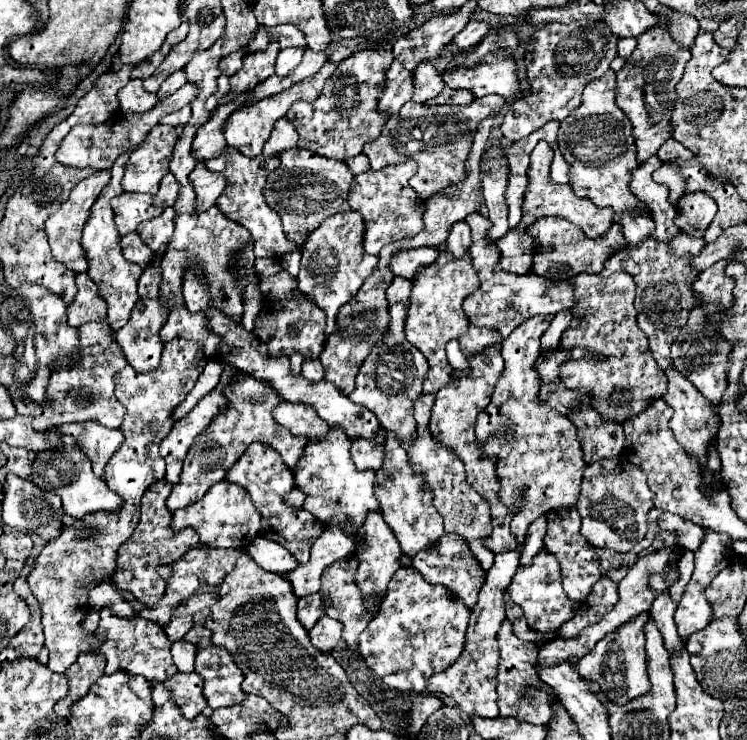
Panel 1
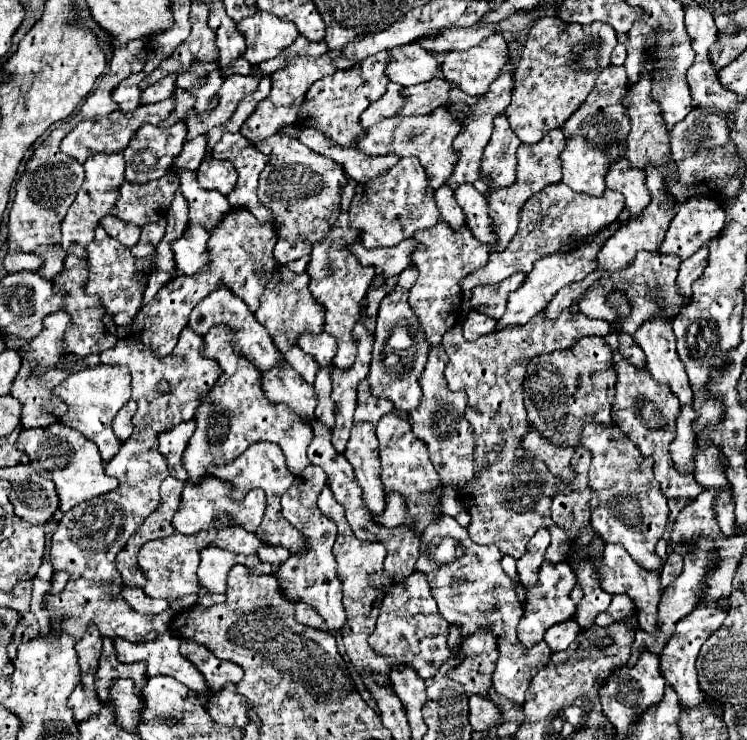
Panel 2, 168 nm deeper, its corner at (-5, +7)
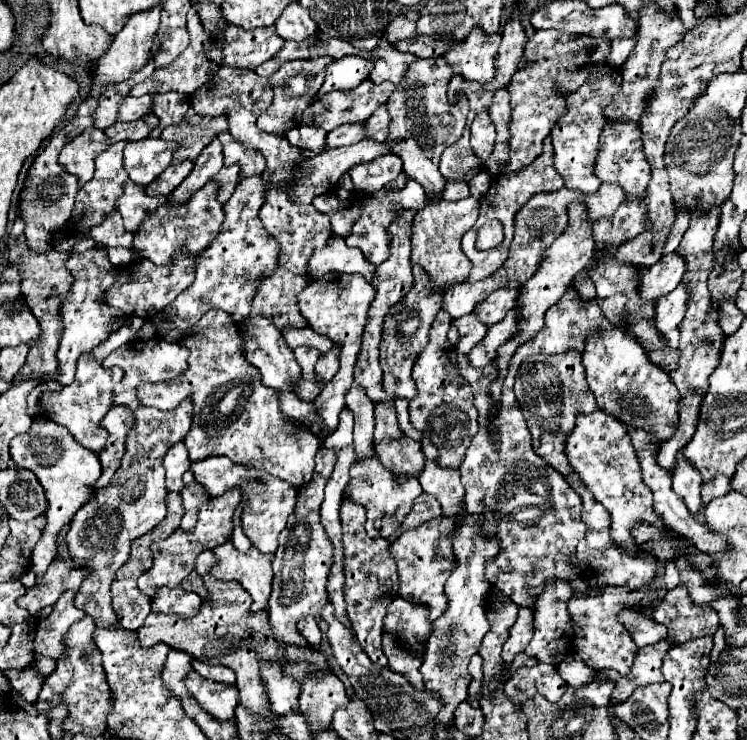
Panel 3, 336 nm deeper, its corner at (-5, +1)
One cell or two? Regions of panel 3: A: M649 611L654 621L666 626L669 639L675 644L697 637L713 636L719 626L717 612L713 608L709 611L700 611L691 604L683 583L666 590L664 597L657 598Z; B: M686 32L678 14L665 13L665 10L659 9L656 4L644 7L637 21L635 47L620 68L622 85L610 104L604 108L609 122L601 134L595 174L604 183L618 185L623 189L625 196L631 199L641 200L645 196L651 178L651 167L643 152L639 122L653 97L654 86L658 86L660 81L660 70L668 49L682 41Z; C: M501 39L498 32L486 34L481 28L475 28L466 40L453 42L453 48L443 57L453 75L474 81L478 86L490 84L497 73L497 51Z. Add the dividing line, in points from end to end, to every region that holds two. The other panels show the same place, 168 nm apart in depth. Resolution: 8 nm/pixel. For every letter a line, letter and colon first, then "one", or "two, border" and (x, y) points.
A: one
B: two, border (609, 121), (624, 122), (638, 124)
C: one

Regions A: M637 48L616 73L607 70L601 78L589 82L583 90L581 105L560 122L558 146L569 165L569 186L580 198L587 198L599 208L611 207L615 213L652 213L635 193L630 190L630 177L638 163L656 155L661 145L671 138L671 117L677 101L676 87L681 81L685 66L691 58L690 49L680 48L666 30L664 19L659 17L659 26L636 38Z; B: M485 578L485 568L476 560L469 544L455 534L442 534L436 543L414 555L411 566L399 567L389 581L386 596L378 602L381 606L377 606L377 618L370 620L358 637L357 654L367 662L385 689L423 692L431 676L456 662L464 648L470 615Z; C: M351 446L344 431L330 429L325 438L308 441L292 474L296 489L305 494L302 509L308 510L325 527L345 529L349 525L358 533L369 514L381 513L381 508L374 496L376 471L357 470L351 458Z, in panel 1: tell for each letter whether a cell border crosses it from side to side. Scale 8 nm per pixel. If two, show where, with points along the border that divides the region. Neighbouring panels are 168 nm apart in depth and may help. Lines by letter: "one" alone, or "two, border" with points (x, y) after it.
A: two, border (616, 73), (615, 102), (617, 107), (630, 121), (636, 149), (635, 158), (638, 162)
B: two, border (412, 564), (427, 581), (431, 584), (443, 584), (471, 609)
C: one

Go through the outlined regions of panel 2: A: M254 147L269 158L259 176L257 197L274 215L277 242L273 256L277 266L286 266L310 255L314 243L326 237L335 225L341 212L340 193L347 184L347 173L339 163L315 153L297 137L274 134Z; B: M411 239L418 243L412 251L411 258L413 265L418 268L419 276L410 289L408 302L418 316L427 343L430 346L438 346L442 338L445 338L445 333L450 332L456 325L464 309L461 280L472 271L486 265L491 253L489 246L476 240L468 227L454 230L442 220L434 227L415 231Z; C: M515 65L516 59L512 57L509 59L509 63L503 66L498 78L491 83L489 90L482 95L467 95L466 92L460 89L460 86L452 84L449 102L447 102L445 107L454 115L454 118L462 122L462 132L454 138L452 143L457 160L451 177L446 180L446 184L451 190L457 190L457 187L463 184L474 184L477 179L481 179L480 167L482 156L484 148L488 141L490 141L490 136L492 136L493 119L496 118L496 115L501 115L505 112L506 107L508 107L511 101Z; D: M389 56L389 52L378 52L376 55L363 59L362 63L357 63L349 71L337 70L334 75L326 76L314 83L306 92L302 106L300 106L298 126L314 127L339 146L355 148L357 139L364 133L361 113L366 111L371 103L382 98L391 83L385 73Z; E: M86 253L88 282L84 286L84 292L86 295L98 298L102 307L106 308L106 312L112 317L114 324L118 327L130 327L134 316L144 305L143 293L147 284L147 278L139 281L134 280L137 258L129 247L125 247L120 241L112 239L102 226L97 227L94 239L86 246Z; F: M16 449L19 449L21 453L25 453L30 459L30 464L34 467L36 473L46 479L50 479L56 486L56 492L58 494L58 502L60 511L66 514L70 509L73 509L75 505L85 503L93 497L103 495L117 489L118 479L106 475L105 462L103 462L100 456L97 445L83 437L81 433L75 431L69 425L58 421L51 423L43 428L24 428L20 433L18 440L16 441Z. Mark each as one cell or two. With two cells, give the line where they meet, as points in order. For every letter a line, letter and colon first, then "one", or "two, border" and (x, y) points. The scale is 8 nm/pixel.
A: one
B: one
C: one
D: one
E: one
F: one

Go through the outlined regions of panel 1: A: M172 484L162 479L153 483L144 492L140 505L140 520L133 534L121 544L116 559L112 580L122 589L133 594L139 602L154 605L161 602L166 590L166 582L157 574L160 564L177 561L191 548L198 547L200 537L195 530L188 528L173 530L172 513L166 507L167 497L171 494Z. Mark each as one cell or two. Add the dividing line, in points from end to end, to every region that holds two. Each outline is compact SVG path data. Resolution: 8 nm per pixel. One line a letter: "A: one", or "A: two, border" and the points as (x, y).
A: one

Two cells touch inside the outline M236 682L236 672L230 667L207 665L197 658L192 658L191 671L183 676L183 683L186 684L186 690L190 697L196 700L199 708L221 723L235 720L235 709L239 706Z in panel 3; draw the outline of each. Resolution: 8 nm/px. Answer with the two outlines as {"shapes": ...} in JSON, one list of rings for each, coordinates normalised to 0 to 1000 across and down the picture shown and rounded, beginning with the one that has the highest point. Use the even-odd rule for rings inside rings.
{"shapes":[[[[257,889],[256,903],[280,920],[305,926],[315,926],[317,922],[316,908],[308,901],[277,899],[264,889]]],[[[258,903],[245,914],[245,923],[266,957],[288,974],[300,977],[315,973],[315,958],[320,954],[317,927],[273,918]]]]}

